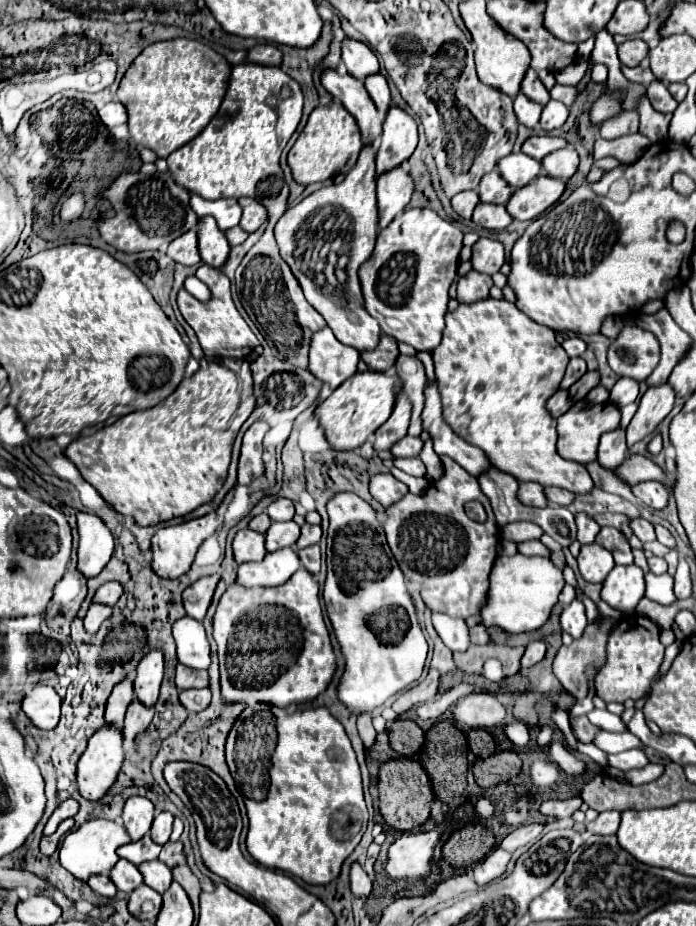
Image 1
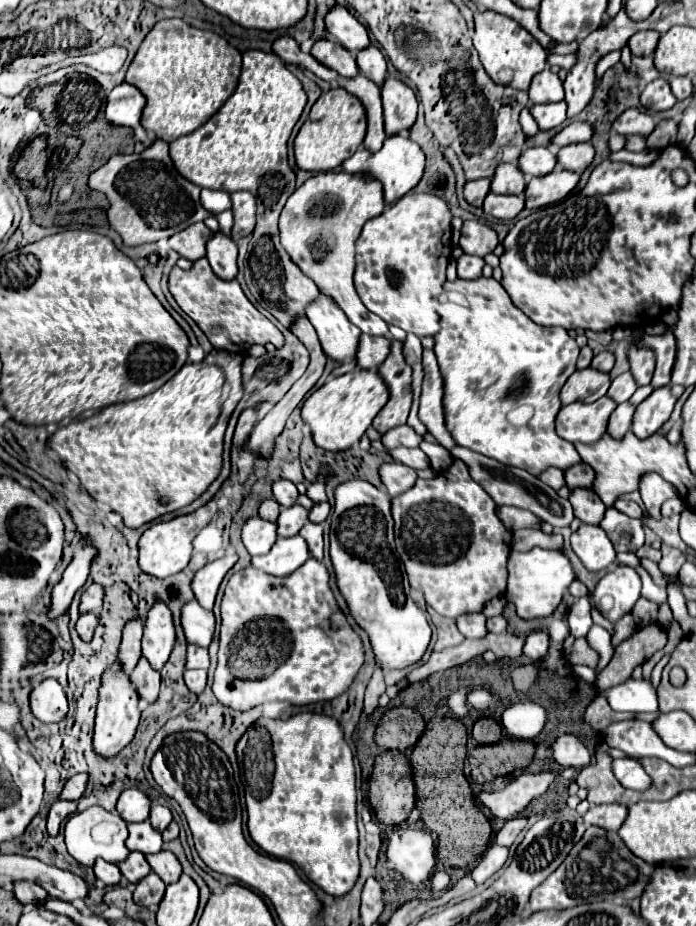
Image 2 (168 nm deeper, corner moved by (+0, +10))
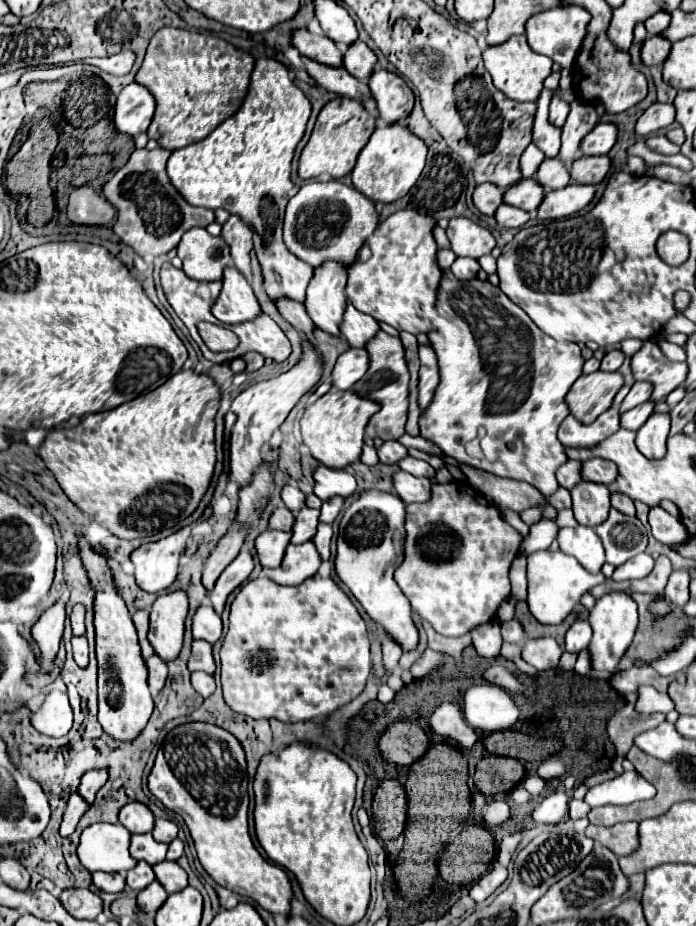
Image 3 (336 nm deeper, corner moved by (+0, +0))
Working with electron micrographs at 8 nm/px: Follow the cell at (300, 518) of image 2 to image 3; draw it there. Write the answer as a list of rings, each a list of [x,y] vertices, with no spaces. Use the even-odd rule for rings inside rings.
[[[303,508],[297,518],[295,518],[295,526],[293,526],[293,544],[303,544],[307,540],[311,540],[315,536],[319,524],[319,510],[311,510],[311,508]]]

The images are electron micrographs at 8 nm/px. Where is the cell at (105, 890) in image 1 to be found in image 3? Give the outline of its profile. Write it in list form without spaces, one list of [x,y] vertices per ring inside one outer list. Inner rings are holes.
[[[93,872],[93,884],[101,892],[123,892],[125,876],[119,872]]]

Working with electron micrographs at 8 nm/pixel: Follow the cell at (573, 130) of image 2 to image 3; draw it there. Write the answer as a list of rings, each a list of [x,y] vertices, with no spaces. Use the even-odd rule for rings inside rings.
[[[601,122],[587,134],[587,138],[583,138],[581,154],[585,156],[601,156],[603,152],[609,154],[615,142],[617,142],[617,126],[613,122]]]

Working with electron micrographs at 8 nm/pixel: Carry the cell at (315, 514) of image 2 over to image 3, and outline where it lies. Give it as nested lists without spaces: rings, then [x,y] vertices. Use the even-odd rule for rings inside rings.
[[[333,496],[327,502],[323,502],[323,506],[321,506],[321,522],[331,524],[337,518],[337,514],[341,512],[343,502],[345,502],[343,496]]]

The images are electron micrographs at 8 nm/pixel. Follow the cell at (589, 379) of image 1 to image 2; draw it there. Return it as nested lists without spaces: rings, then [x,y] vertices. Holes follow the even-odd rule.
[[[599,352],[593,360],[591,360],[591,368],[599,370],[599,372],[609,372],[615,364],[615,358],[611,352]]]

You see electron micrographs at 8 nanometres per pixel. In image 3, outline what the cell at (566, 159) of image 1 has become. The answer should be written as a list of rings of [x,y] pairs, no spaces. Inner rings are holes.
[[[581,156],[571,166],[571,180],[577,184],[599,184],[611,168],[609,156]]]

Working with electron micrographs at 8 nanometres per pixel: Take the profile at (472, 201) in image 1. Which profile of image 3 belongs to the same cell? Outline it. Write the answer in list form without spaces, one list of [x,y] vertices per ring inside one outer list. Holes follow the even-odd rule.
[[[491,182],[479,184],[475,188],[475,192],[473,192],[473,202],[475,202],[475,206],[477,206],[477,210],[481,214],[493,216],[495,210],[503,204],[503,192],[495,184],[491,184]]]

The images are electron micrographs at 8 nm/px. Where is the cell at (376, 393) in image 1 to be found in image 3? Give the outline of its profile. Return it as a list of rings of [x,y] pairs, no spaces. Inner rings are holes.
[[[331,390],[321,396],[313,406],[309,406],[301,418],[301,438],[303,444],[313,452],[311,456],[317,458],[321,464],[329,468],[347,468],[355,460],[359,460],[363,448],[363,434],[369,418],[379,410],[379,404],[359,398],[351,390],[339,392]]]

